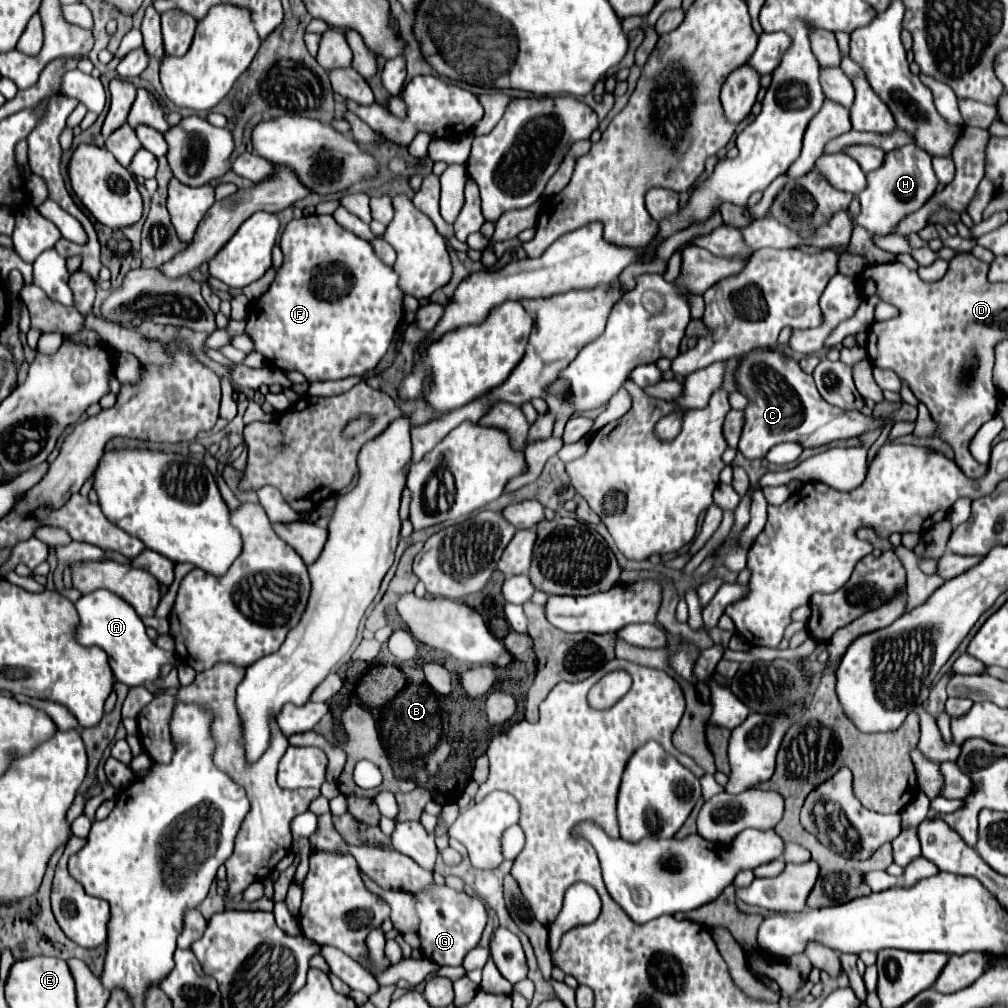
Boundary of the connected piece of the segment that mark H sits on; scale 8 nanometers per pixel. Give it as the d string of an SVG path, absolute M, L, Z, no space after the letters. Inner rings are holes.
M906 145L886 153L884 165L868 173L866 177L868 187L858 195L860 213L852 219L852 227L864 227L870 233L870 237L892 235L898 223L910 213L918 211L934 195L938 187L938 179L932 169L932 157L916 145Z

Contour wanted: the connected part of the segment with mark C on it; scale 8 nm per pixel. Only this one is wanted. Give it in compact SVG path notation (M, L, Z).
M768 349L748 353L738 369L736 379L738 391L750 401L744 411L746 423L737 448L746 459L764 459L774 445L784 441L794 441L802 447L820 447L832 441L860 437L862 433L886 427L888 423L916 421L916 407L905 402L888 417L866 417L860 411L842 411L820 397L812 375L806 375L794 359Z

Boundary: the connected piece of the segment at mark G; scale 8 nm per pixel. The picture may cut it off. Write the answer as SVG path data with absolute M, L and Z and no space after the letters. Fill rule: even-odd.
M446 885L446 921L420 921L418 925L420 951L424 953L426 959L438 965L452 965L452 967L462 965L464 955L478 945L486 921L488 921L488 913L478 897L454 891Z

